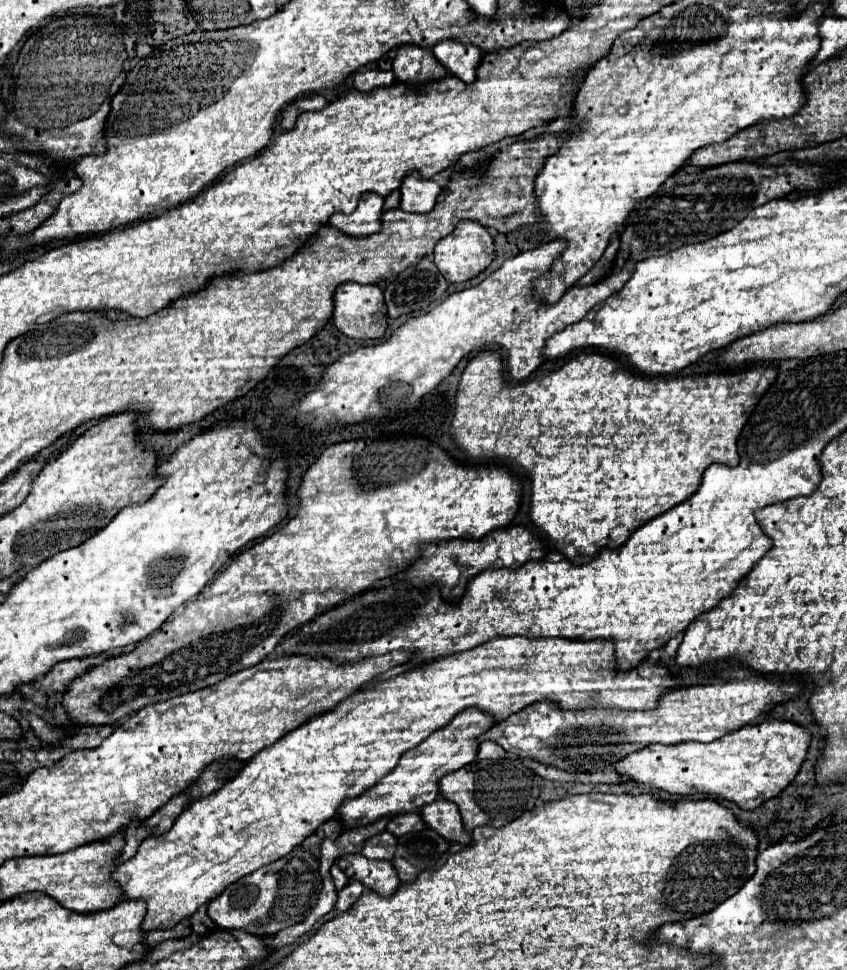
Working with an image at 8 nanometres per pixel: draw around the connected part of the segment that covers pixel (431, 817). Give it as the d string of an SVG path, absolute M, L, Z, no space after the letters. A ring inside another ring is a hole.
M438 798L430 804L426 804L420 810L420 814L422 814L422 820L432 830L436 830L442 838L446 838L450 842L462 842L462 844L470 842L470 836L462 826L460 812L458 812L458 806L454 802Z

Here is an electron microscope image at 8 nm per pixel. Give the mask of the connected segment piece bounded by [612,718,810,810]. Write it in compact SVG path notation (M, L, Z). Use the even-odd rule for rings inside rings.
M764 720L758 724L746 724L734 732L726 732L722 738L702 744L702 742L680 742L674 746L664 746L664 744L650 744L644 746L630 756L620 758L618 762L612 762L612 768L636 782L636 784L646 784L654 786L658 790L664 790L668 794L676 796L692 796L692 794L708 794L714 798L724 798L734 804L738 804L744 810L752 810L760 806L762 802L778 796L798 774L798 768L802 760L806 758L806 750L810 744L810 732L794 722L784 722L784 720Z

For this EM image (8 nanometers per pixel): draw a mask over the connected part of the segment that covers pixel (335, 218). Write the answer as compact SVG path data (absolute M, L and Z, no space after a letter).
M364 194L362 200L358 202L358 208L352 214L336 212L330 216L328 226L354 238L376 234L382 228L382 206L384 206L382 196Z

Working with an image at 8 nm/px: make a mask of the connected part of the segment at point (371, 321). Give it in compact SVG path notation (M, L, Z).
M344 282L334 292L334 314L332 314L334 326L346 334L348 338L380 338L386 332L388 326L388 314L382 290L378 286L358 284L358 282Z

